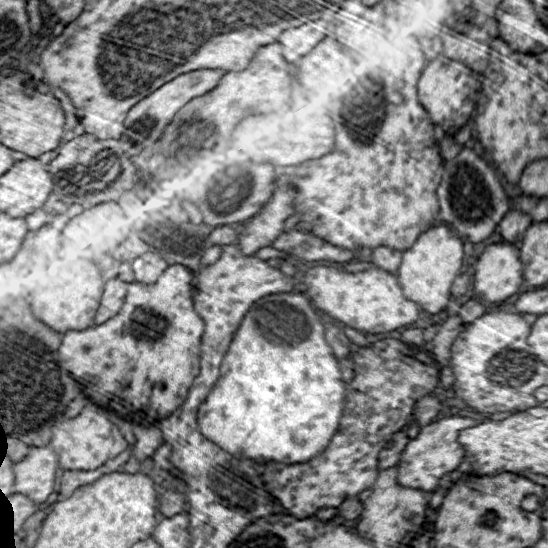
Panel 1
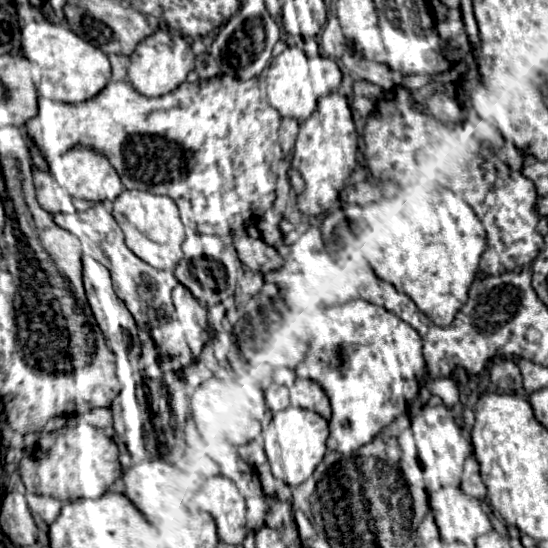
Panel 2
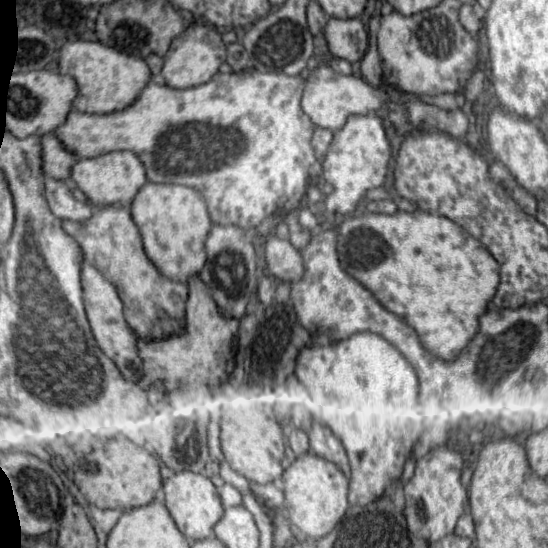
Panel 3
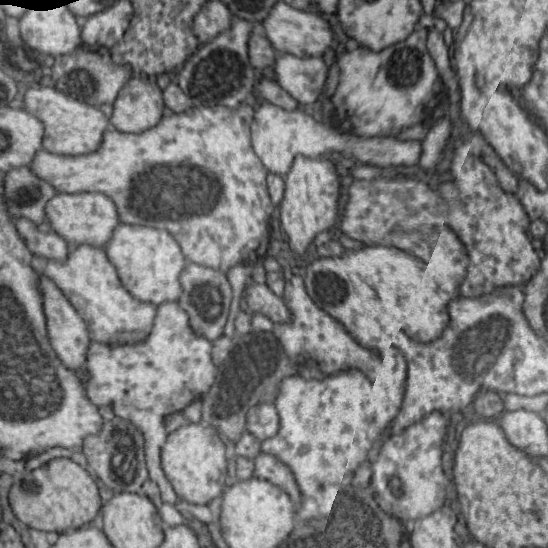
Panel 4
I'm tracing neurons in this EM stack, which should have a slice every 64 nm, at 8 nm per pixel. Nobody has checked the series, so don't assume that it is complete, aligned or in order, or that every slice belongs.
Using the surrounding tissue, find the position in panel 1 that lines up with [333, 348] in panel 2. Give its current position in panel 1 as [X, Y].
[152, 312]

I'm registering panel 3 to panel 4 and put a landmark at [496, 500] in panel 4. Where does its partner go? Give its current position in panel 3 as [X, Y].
[510, 531]

